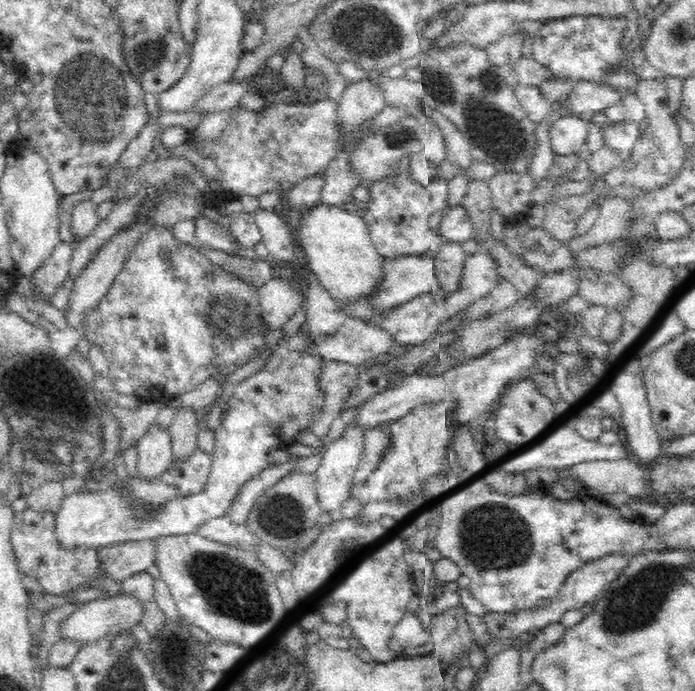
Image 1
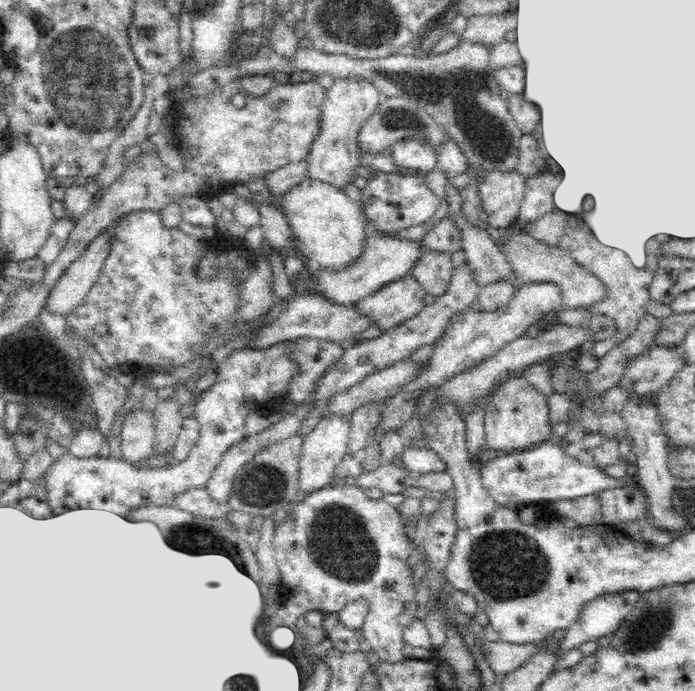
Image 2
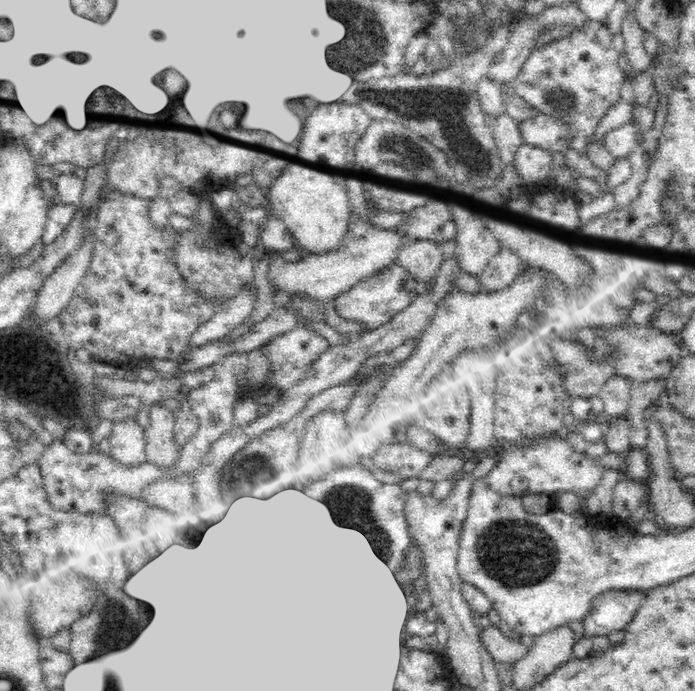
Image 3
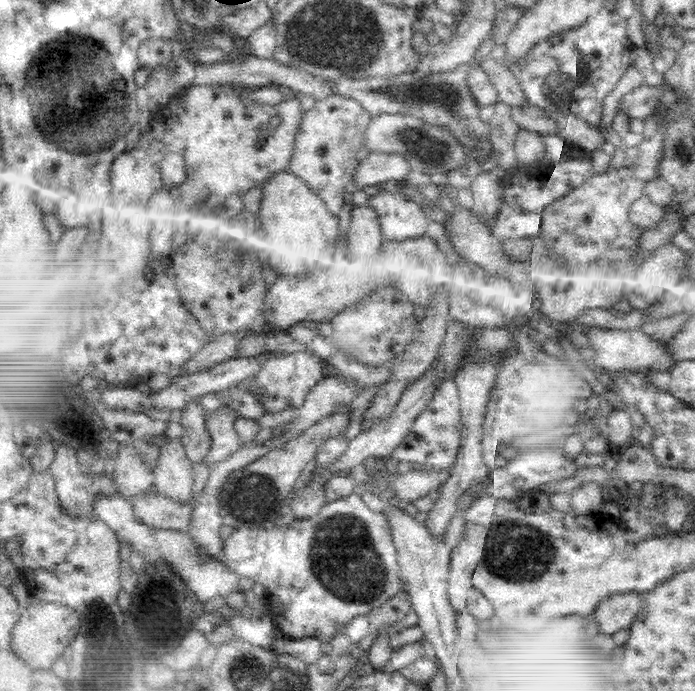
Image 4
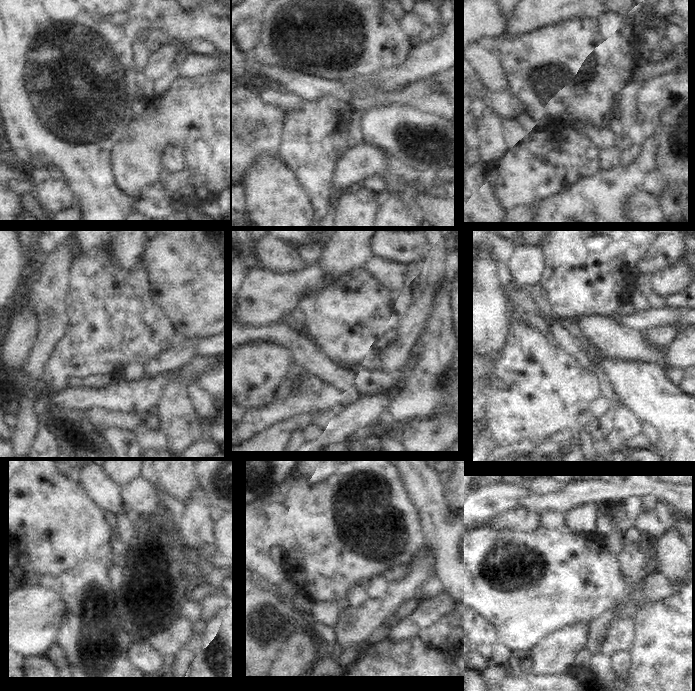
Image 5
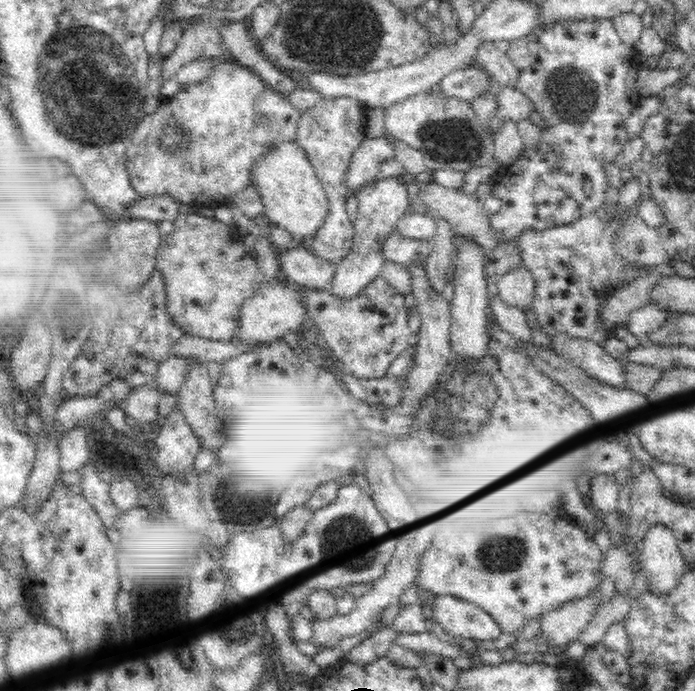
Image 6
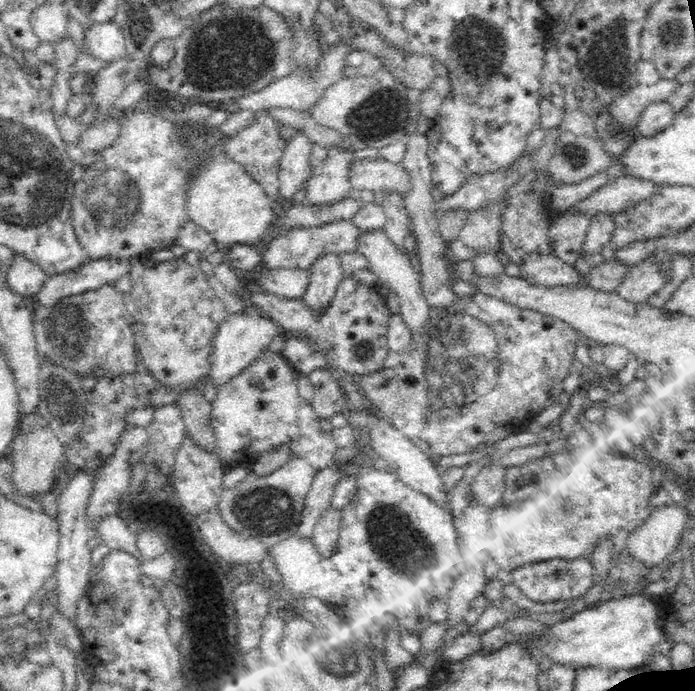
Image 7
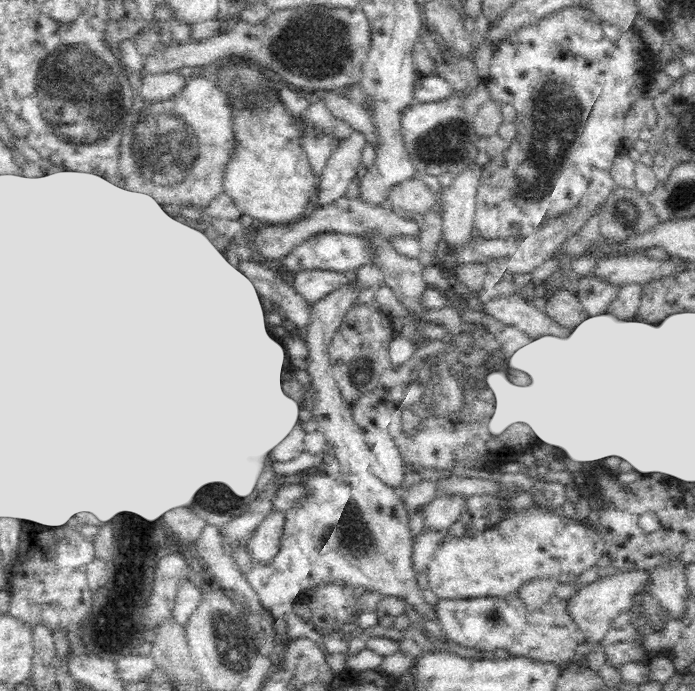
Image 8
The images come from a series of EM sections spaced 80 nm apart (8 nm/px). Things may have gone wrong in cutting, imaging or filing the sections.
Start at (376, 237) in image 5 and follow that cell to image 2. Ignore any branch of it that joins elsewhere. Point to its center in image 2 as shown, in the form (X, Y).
(443, 238)

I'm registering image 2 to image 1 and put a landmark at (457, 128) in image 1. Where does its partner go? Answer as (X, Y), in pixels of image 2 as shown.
(454, 137)

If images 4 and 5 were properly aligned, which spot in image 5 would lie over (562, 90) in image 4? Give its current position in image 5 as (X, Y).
(554, 81)

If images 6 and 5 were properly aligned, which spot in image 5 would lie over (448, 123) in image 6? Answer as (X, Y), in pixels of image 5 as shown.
(426, 125)

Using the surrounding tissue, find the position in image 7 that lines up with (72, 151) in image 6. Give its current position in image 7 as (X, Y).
(20, 240)

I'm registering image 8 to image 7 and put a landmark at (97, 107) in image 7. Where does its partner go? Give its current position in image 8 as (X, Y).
(176, 56)

